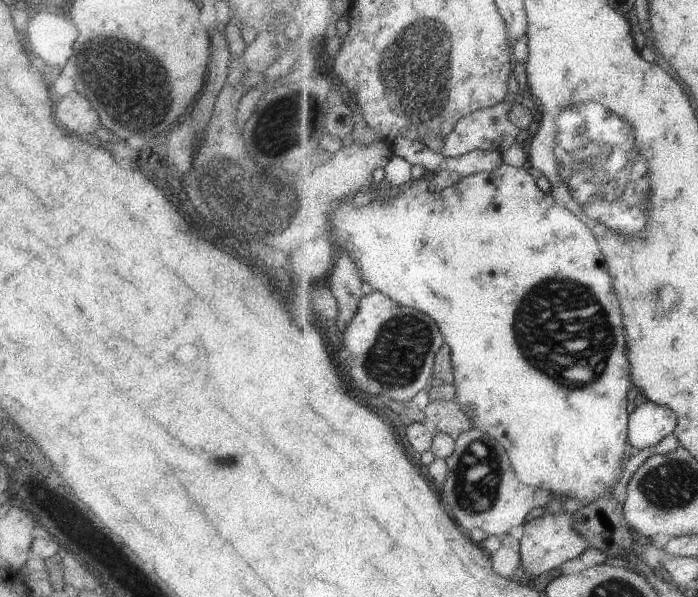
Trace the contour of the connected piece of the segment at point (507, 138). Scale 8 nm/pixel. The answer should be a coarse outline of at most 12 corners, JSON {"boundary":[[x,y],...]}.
{"boundary":[[504,101],[460,119],[446,139],[446,158],[476,149],[500,152],[521,128]]}

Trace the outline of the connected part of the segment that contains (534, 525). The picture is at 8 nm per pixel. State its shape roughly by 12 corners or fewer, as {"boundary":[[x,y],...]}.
{"boundary":[[567,510],[526,523],[525,577],[540,576],[592,542]]}

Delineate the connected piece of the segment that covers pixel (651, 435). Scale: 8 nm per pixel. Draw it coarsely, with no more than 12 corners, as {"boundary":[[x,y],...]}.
{"boundary":[[653,400],[631,414],[638,450],[658,446],[679,427],[676,410]]}

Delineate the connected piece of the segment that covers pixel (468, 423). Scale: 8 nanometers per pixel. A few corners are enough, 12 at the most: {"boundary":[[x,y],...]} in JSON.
{"boundary":[[458,399],[433,400],[424,411],[440,432],[475,426]]}

